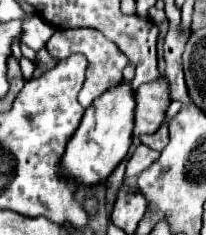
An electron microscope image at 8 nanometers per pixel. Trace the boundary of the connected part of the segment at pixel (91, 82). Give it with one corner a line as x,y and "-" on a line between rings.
57,29
49,43
45,45
49,55
53,59
67,59
73,53
81,53
87,57
87,73
85,73
85,83
79,91
79,103
81,107
89,107
93,103
93,99
97,99
103,91
107,91
109,87
117,85
123,79
123,67
127,65
125,55
119,51
119,47
115,47
115,43
111,43
109,39
105,39
105,35
101,35
95,29

